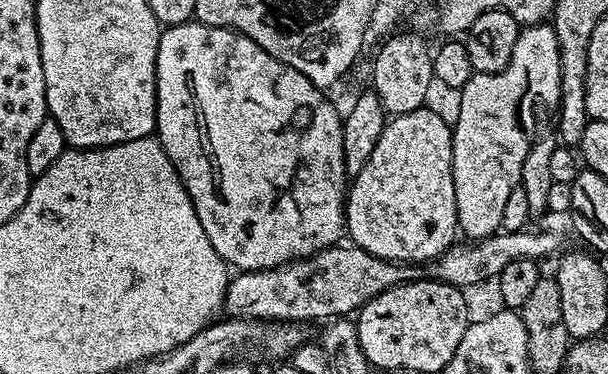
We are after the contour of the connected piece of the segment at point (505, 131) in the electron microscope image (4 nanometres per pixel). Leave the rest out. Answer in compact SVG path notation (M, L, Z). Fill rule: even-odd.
M540 23L538 25L528 25L520 28L517 35L517 44L513 47L513 55L509 55L509 63L499 73L476 73L465 83L465 87L458 90L459 97L459 114L453 117L453 132L451 134L451 166L453 167L453 187L455 188L455 202L457 203L457 219L459 220L459 229L464 238L472 242L479 242L486 237L492 237L495 233L500 232L505 215L505 203L509 200L509 194L521 185L521 167L525 163L525 155L529 155L529 147L537 136L535 129L535 108L538 107L539 101L543 105L558 106L559 96L561 95L561 51L557 45L557 35L555 28L549 23Z

